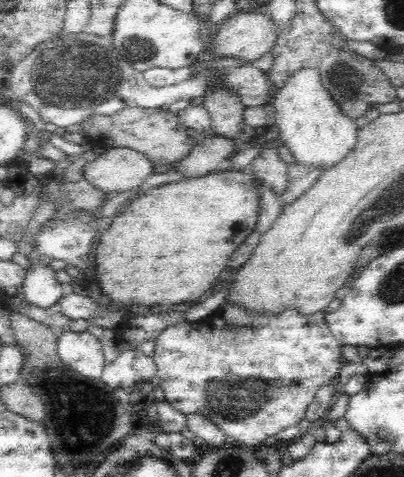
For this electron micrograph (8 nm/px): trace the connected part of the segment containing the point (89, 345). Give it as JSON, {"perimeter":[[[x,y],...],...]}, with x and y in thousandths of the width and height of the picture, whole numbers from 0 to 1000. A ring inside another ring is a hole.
{"perimeter":[[[156,696],[146,706],[141,744],[178,776],[215,795],[248,795],[265,761],[250,717],[223,696]]]}

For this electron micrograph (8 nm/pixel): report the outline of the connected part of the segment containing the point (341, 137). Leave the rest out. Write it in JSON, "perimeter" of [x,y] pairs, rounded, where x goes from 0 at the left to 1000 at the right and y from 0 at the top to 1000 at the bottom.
{"perimeter":[[[775,140],[752,145],[681,197],[681,256],[703,298],[698,310],[720,323],[728,342],[807,361],[871,319],[894,262],[881,262],[839,233],[812,189],[795,178],[787,149]]]}

